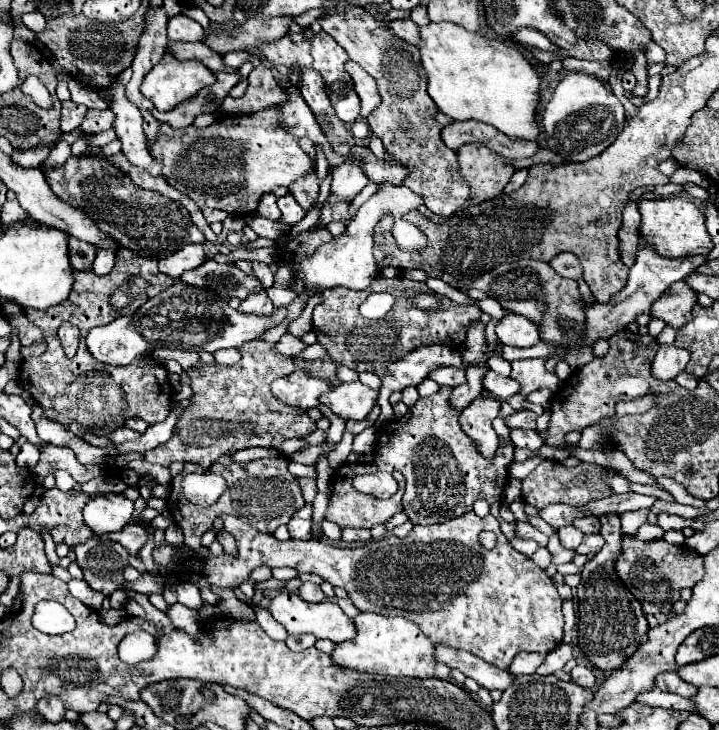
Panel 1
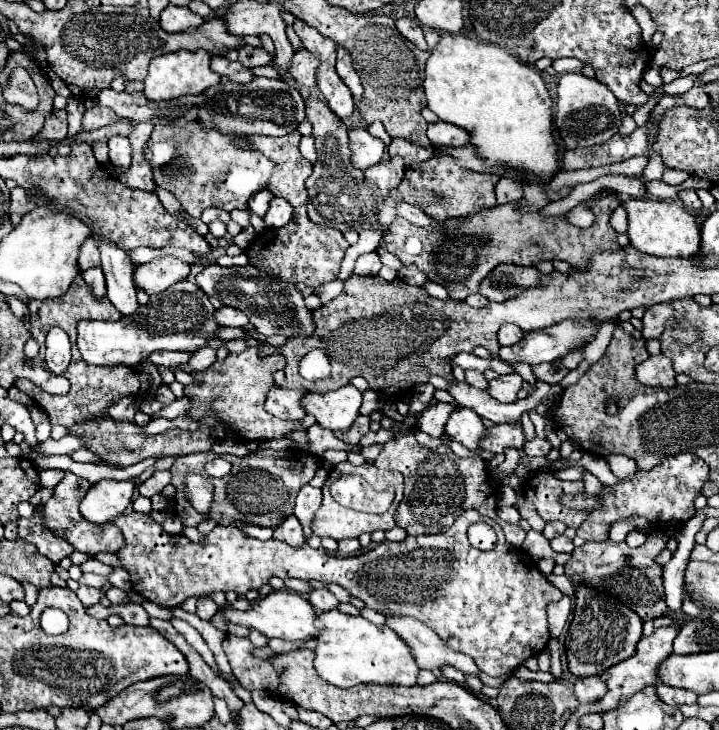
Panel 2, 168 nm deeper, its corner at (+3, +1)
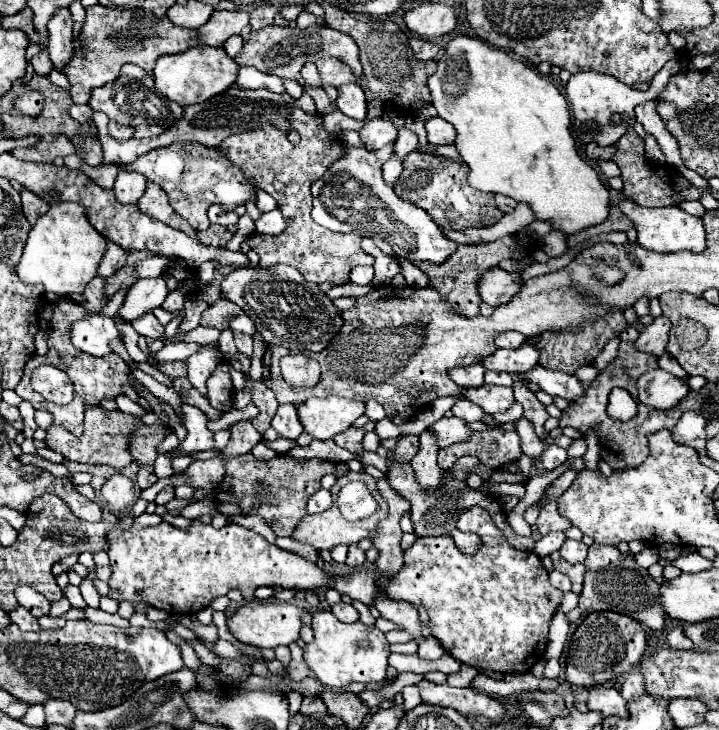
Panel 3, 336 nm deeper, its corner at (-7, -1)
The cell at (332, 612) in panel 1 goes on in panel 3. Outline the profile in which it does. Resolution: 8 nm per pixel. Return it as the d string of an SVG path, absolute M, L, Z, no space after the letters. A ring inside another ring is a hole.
M250 600L234 612L232 620L228 622L228 628L234 634L234 638L238 638L240 642L246 642L246 644L254 644L258 648L276 648L280 644L288 646L300 638L300 630L304 626L302 614L306 614L306 612L308 612L306 608L302 608L298 604L290 604L290 602Z

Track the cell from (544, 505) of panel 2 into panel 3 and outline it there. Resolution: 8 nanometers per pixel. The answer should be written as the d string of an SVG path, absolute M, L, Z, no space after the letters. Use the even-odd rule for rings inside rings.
M552 498L548 504L542 506L540 516L536 520L538 524L538 532L540 534L548 534L548 532L556 532L556 530L568 530L572 524L558 514L558 506L556 506L556 498Z

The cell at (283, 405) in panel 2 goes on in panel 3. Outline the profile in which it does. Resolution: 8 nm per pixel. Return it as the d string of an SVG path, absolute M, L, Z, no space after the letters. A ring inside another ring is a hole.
M280 404L276 416L272 418L272 426L276 428L276 432L280 432L282 438L290 438L290 440L296 440L304 430L294 404Z

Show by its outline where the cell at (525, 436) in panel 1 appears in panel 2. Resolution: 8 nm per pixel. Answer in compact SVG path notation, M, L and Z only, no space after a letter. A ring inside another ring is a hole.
M534 438L532 442L526 442L522 448L528 456L546 456L552 450L552 444L544 438Z

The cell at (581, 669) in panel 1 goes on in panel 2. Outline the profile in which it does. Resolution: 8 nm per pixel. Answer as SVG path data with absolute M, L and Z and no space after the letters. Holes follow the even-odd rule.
M600 676L578 678L574 684L574 696L578 698L580 704L598 702L598 698L602 698L602 694L606 694L606 682Z

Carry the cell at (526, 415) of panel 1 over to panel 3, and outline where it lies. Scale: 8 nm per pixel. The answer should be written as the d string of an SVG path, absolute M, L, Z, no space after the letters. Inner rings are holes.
M486 430L486 432L472 432L468 442L460 442L438 452L440 468L452 468L452 464L462 456L478 456L482 464L492 466L498 470L506 462L514 462L522 456L520 440L514 430Z

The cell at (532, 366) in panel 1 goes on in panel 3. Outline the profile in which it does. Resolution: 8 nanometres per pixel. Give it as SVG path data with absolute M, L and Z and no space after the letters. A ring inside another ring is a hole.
M480 386L480 388L464 388L462 392L470 402L478 404L484 412L496 414L506 412L514 404L514 390L506 386Z

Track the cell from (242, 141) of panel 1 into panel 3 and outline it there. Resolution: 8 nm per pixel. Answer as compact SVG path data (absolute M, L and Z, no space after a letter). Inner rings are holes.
M174 142L164 148L156 148L146 152L128 168L144 174L148 180L162 186L168 194L172 208L180 214L188 224L196 230L208 230L208 208L212 204L220 204L224 210L234 210L240 204L256 200L256 186L250 178L246 178L244 170L240 170L222 150L220 146L204 146L198 142Z

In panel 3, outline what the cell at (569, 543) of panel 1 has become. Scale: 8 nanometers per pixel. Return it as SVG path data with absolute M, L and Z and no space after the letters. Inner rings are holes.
M566 540L560 548L560 554L564 560L568 562L584 562L584 556L588 552L588 546L584 542L576 542L576 540Z

